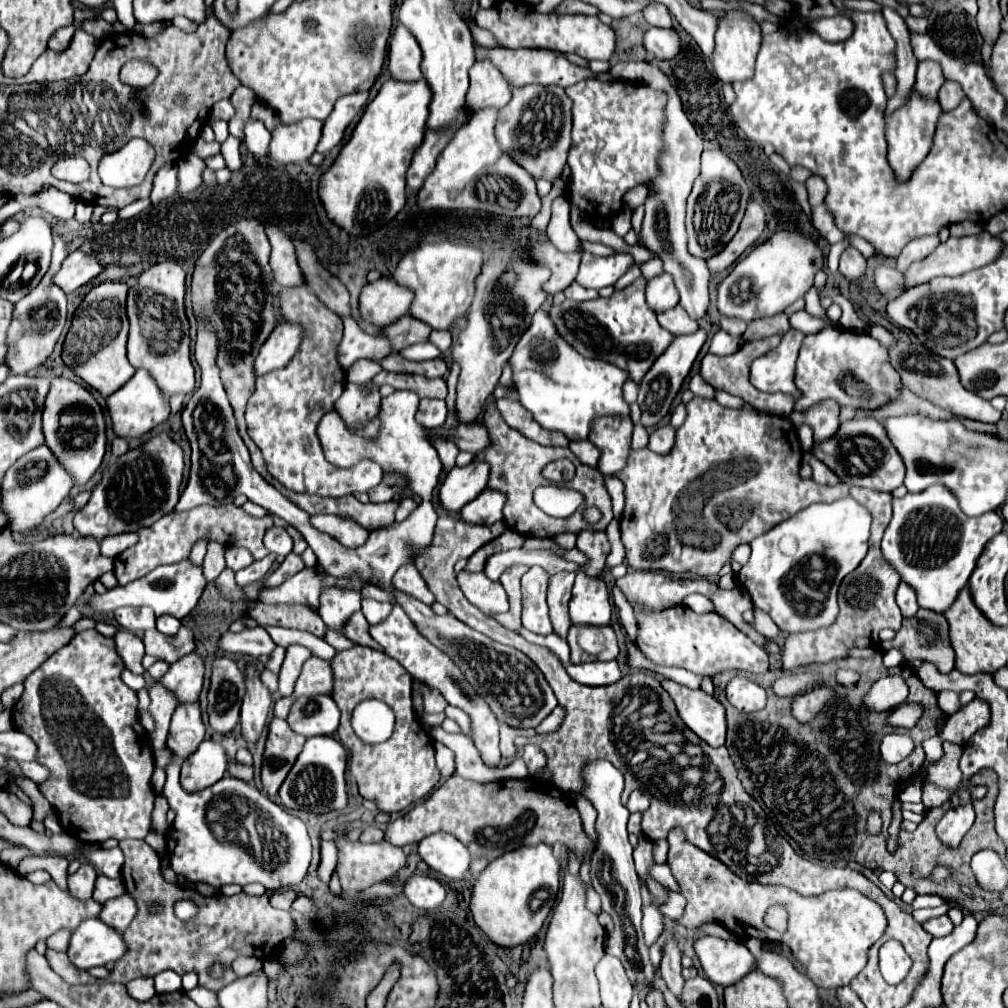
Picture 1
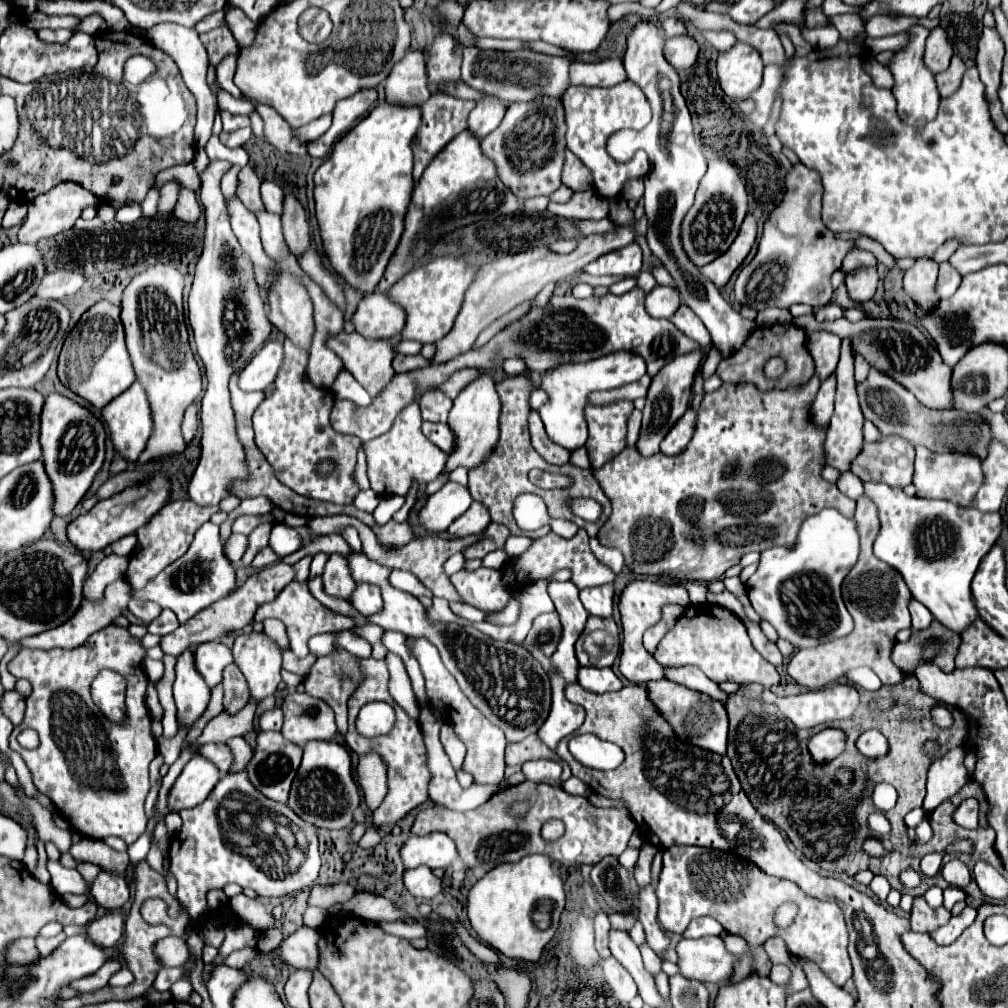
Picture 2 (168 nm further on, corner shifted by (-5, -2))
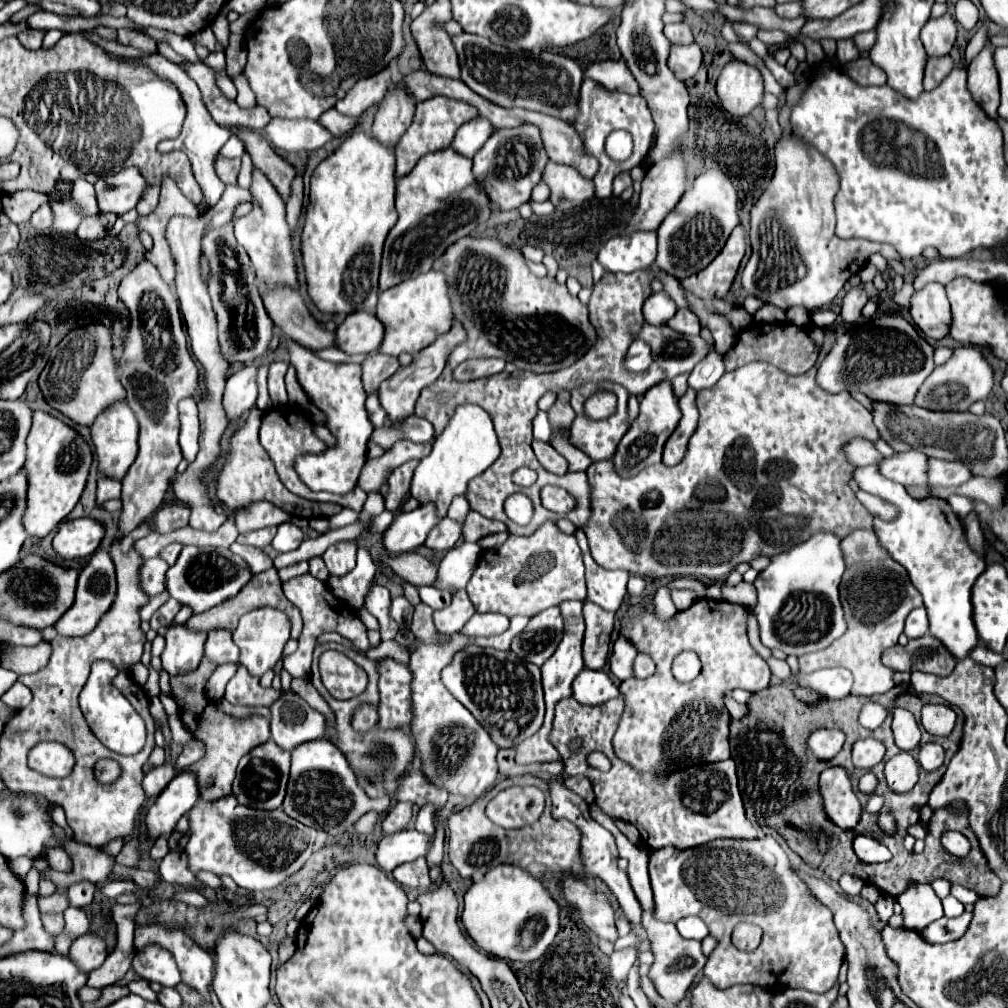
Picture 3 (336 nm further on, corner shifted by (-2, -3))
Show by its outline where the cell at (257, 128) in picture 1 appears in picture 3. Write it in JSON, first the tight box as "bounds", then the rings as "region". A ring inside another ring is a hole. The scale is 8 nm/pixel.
{"bounds":[233,74,257,110],"region":[[[239,74],[239,76],[235,76],[233,78],[233,84],[235,84],[235,88],[237,88],[237,104],[241,106],[241,108],[245,108],[245,110],[249,110],[249,108],[255,108],[257,104],[255,104],[255,96],[253,96],[253,92],[249,90],[249,86],[247,86],[247,82],[245,82],[245,76],[243,74]]]}

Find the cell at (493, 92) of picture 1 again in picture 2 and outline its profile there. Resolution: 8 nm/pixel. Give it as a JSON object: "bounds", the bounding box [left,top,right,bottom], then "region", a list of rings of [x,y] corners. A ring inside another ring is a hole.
{"bounds":[468,95,506,141],"region":[[[484,95],[484,99],[476,103],[474,111],[468,117],[468,131],[482,141],[488,133],[492,133],[500,125],[504,111],[506,111],[506,105],[500,99],[492,95]]]}

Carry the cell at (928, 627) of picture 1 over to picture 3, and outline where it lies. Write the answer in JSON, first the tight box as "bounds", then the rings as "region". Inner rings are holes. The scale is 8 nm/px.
{"bounds":[883,634,957,676],"region":[[[931,634],[909,640],[907,646],[893,646],[883,652],[883,664],[893,670],[921,670],[935,676],[949,676],[957,664],[953,654]]]}

